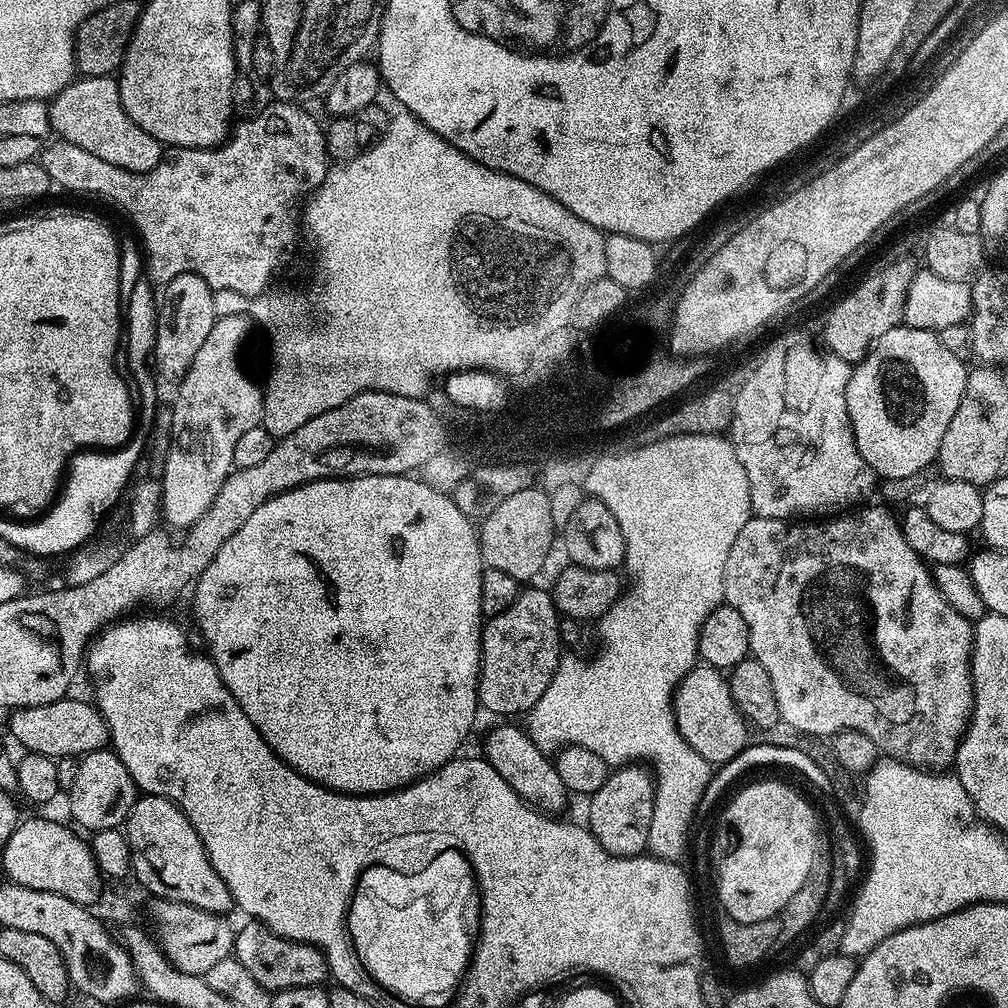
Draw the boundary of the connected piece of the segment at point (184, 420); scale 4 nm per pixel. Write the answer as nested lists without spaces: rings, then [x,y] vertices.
[[[244,312],[230,314],[229,316],[217,316],[210,334],[206,334],[206,342],[194,354],[194,362],[184,379],[179,381],[176,392],[176,401],[170,404],[172,410],[172,429],[167,437],[169,448],[164,456],[164,476],[160,480],[161,494],[160,506],[162,509],[163,523],[172,530],[187,529],[206,510],[210,510],[210,502],[218,494],[222,482],[233,471],[232,459],[234,458],[234,446],[238,438],[262,424],[264,418],[264,394],[259,383],[248,377],[244,364],[240,361],[240,355],[252,336],[254,321]]]

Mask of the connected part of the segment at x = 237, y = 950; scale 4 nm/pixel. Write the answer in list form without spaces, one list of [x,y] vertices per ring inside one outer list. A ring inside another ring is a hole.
[[[248,922],[244,929],[234,936],[234,955],[246,970],[257,980],[258,986],[275,994],[298,986],[315,988],[329,979],[330,973],[326,958],[314,944],[303,944],[297,940],[287,940],[274,934],[266,925]]]

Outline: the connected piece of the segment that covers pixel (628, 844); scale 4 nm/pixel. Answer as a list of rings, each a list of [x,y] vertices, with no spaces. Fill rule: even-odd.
[[[620,766],[609,771],[606,782],[587,801],[586,827],[610,854],[639,856],[648,847],[650,822],[654,818],[656,784],[654,776],[644,766]]]

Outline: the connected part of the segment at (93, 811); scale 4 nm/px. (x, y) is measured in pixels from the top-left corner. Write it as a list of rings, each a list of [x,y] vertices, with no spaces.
[[[111,750],[92,752],[83,757],[78,766],[78,778],[74,778],[74,786],[67,793],[68,808],[72,816],[88,828],[89,833],[107,828],[120,828],[127,821],[132,807],[138,799],[138,789],[134,778],[130,778],[130,770],[122,766],[116,753]]]

